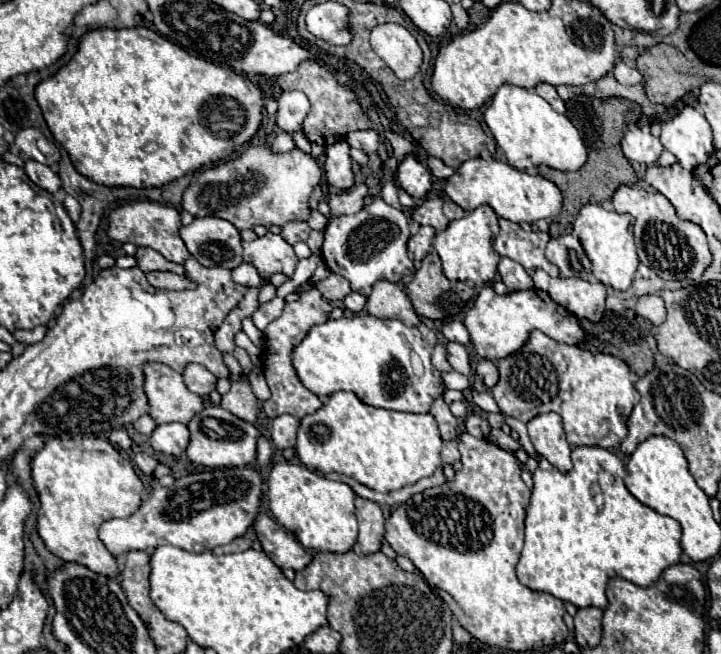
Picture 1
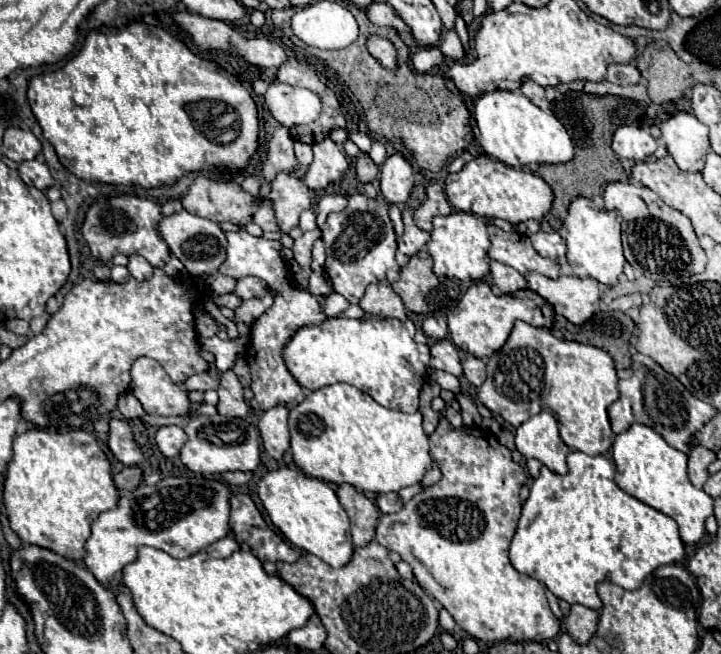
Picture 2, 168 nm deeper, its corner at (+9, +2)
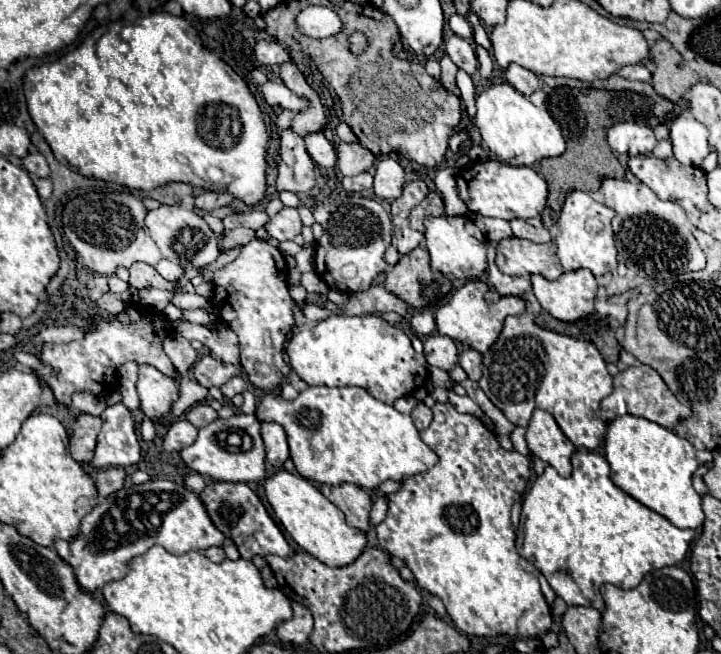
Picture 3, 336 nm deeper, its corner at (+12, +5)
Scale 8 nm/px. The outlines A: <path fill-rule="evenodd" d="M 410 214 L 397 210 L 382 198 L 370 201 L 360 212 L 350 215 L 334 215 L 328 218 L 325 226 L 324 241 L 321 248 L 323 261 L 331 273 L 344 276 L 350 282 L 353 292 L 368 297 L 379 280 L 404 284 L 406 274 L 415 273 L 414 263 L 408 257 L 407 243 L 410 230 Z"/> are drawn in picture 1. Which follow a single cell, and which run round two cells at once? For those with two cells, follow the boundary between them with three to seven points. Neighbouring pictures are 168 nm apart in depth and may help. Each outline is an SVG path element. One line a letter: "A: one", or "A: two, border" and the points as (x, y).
A: one

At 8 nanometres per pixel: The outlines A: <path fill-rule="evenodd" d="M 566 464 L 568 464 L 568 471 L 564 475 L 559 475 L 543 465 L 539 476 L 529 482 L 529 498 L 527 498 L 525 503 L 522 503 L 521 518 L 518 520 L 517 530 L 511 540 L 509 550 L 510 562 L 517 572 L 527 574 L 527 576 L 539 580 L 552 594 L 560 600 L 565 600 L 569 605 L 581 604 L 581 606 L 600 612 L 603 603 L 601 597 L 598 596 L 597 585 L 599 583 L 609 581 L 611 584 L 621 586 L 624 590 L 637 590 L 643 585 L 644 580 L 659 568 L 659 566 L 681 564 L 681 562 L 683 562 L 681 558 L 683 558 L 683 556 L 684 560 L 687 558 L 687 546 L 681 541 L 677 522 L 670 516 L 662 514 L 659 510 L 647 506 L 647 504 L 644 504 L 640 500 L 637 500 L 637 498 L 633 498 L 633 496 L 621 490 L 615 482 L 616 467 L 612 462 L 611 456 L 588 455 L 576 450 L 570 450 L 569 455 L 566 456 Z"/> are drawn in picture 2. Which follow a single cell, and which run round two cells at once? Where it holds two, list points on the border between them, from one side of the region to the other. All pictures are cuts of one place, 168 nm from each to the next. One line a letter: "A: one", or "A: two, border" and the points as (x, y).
A: one

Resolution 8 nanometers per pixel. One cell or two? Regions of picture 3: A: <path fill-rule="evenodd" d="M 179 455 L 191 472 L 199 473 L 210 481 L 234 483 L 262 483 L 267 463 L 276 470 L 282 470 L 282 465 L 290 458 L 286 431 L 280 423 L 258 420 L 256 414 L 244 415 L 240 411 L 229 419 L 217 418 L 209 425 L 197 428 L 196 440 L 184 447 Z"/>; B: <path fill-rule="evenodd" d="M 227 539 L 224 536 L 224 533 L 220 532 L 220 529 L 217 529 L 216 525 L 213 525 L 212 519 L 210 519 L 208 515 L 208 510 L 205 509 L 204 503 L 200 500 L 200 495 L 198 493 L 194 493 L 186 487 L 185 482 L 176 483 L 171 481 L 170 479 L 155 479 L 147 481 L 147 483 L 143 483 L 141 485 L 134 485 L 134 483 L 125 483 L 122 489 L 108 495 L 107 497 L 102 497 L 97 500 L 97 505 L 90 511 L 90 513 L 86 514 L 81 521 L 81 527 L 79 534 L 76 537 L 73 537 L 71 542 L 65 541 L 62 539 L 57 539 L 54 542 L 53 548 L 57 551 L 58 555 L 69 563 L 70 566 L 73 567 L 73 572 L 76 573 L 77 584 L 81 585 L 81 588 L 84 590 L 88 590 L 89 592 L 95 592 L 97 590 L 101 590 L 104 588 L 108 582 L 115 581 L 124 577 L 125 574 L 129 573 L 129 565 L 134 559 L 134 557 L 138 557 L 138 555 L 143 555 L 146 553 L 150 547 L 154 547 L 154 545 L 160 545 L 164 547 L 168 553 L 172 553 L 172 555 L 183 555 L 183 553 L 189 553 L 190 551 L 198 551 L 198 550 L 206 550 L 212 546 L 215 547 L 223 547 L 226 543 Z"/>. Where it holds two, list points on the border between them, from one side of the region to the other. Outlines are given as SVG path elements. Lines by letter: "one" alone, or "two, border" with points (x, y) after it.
A: two, border (261, 420), (260, 435), (266, 463)
B: one

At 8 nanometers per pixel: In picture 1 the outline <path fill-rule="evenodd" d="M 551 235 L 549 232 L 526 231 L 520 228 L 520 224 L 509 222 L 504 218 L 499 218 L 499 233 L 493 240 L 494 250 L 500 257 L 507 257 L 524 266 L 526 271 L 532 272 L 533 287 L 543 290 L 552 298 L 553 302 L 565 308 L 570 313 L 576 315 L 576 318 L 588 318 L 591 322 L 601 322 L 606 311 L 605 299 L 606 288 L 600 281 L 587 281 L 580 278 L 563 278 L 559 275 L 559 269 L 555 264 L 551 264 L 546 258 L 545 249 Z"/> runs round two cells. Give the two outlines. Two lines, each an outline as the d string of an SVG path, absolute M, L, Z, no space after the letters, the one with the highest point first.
M499 218L499 233L493 240L494 250L500 257L507 257L524 266L529 272L544 270L549 276L559 276L559 269L546 258L545 249L551 235L549 232L526 231L520 224Z
M544 270L532 272L533 287L543 290L553 302L565 308L576 318L588 318L591 322L601 322L606 311L606 288L600 281L580 278L549 276Z

